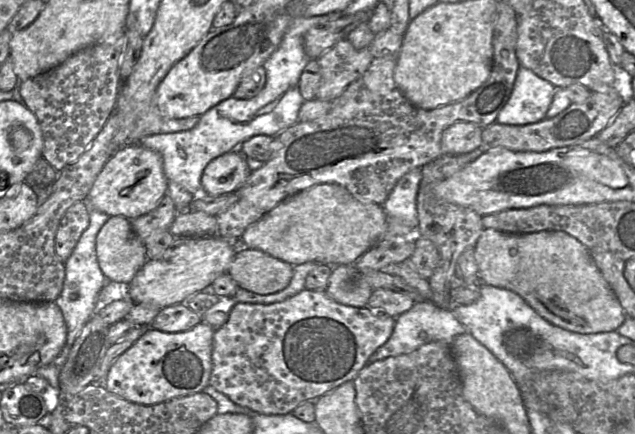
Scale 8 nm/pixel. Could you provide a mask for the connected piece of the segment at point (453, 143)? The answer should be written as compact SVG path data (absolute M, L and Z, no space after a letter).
M457 122L444 130L441 139L443 154L466 154L478 149L483 128L473 122Z

